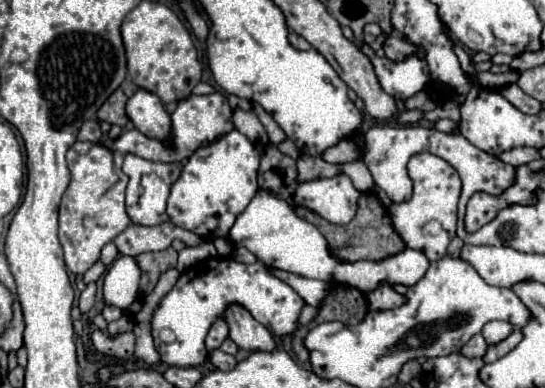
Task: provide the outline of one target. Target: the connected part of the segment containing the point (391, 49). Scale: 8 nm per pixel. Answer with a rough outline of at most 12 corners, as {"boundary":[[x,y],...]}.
{"boundary":[[398,35],[386,37],[384,53],[392,61],[402,61],[418,47]]}

